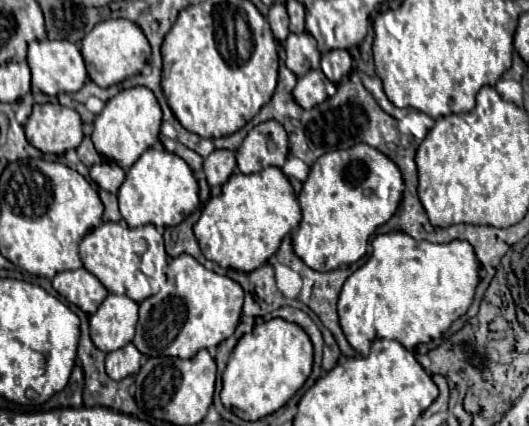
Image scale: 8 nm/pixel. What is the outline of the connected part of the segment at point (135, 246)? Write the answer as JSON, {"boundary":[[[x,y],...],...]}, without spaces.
{"boundary":[[[125,221],[103,223],[85,235],[79,251],[83,267],[93,273],[109,293],[127,295],[135,303],[141,303],[165,283],[167,253],[163,247],[163,235],[155,229],[155,225],[131,229]]]}

